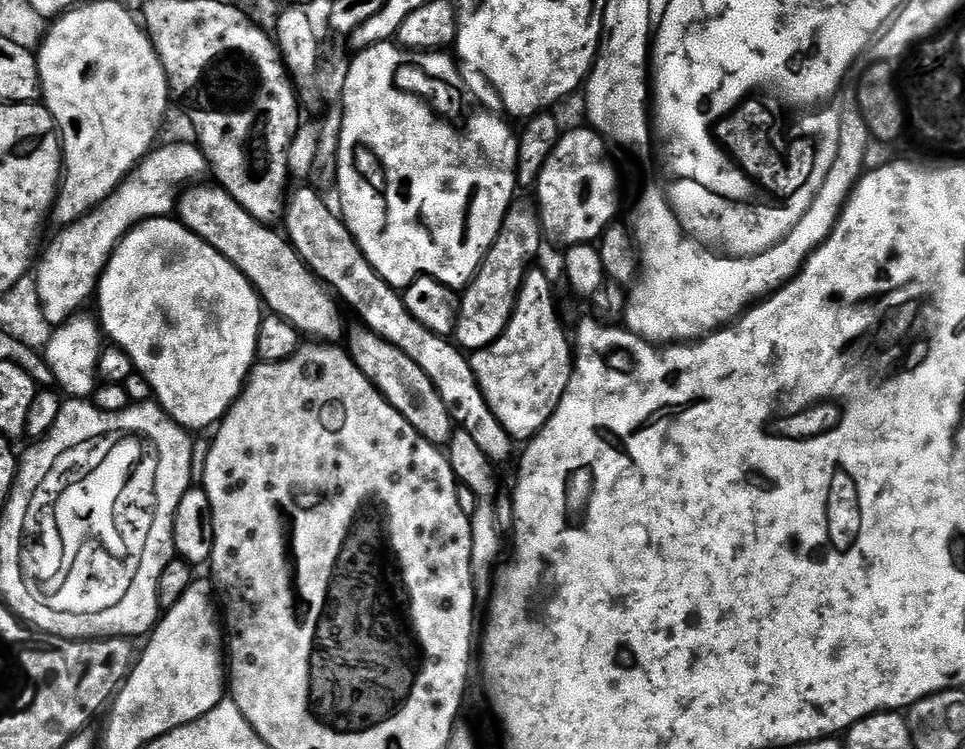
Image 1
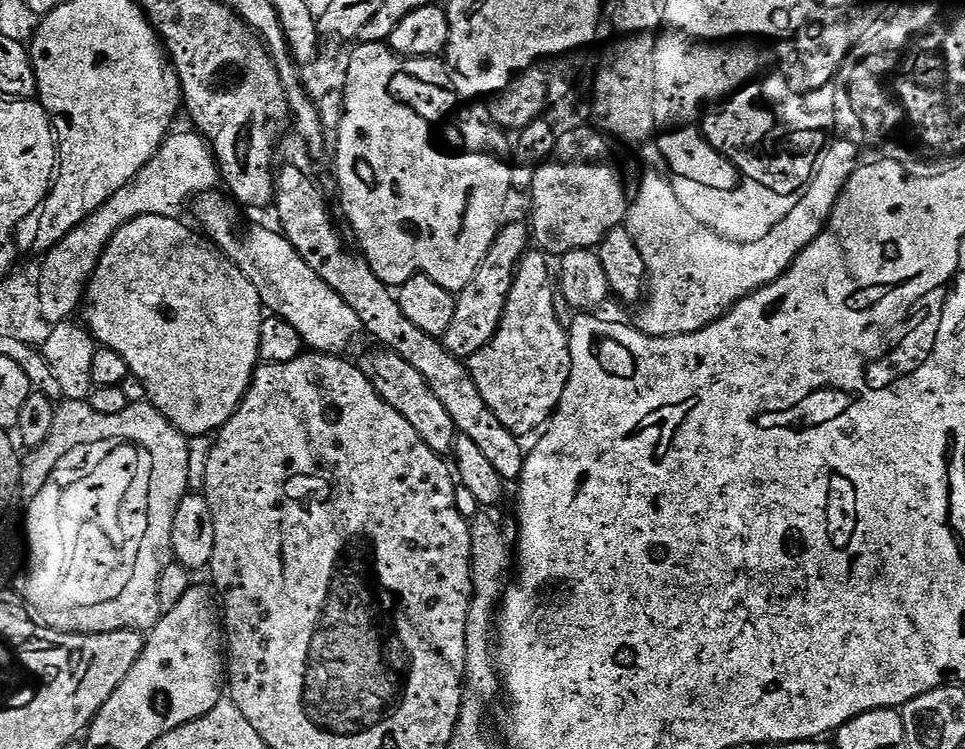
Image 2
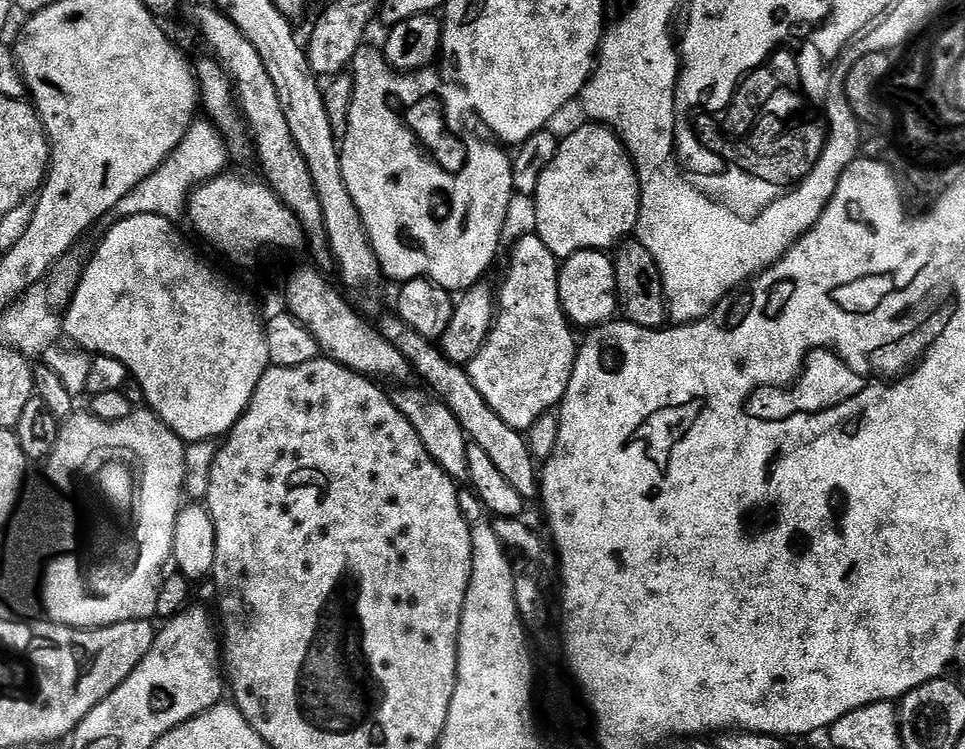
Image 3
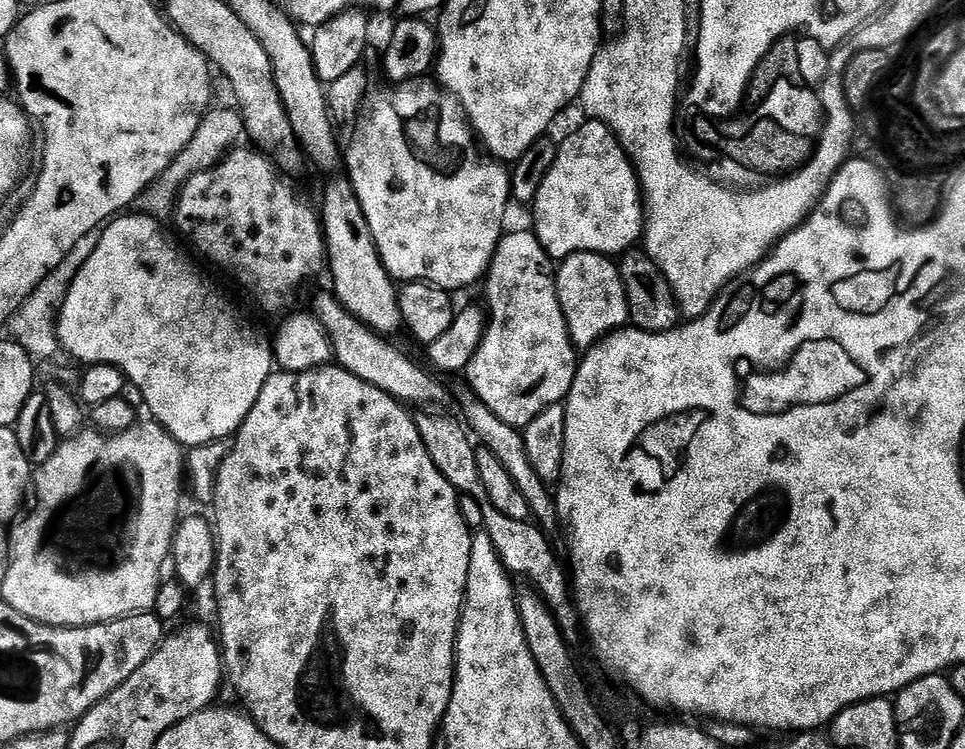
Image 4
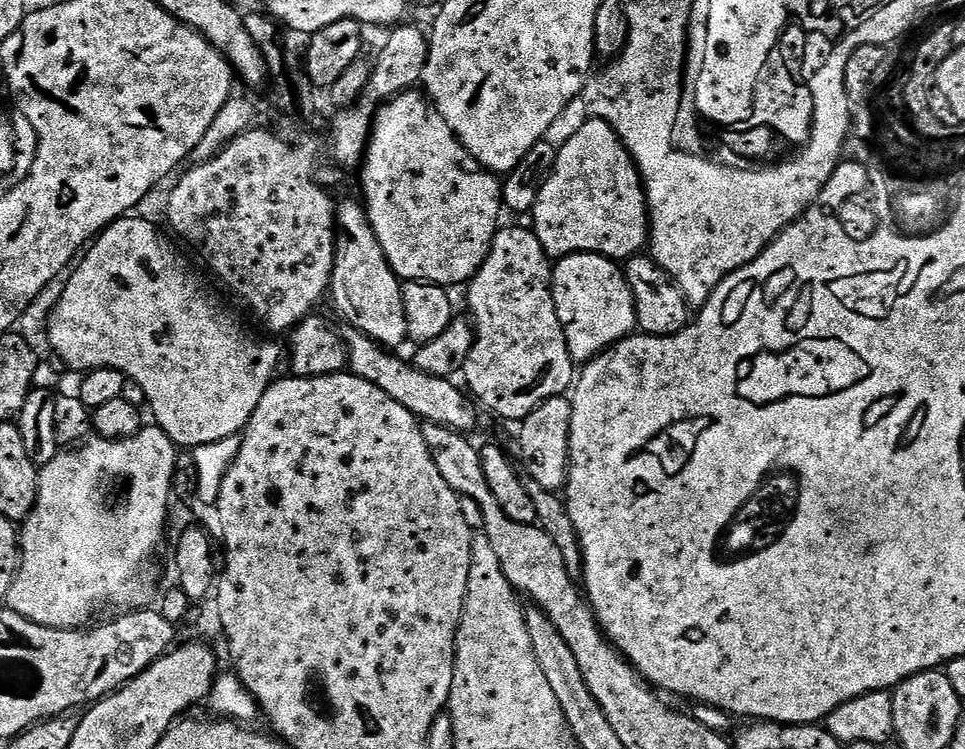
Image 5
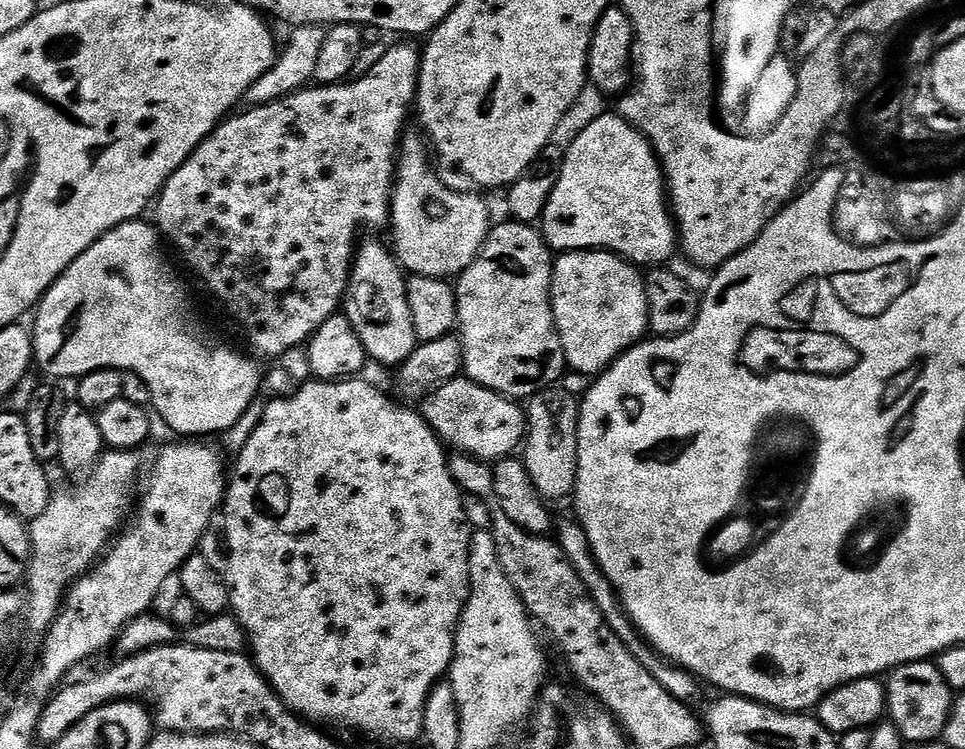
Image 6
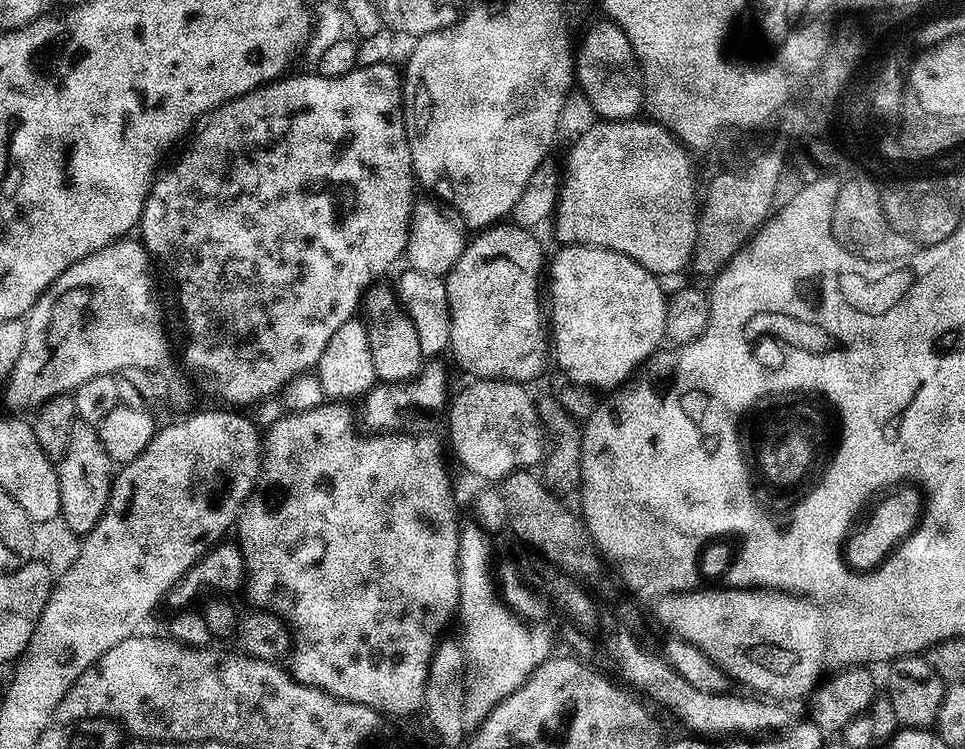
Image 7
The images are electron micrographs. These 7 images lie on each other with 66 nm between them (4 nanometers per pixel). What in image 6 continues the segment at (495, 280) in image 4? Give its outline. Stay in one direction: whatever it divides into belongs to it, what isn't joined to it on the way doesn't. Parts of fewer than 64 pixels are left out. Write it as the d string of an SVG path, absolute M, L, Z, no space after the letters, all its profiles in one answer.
M497 223L489 231L476 261L455 281L456 322L458 339L464 345L463 375L508 400L527 402L539 392L559 385L566 373L562 342L552 313L554 252L533 225L507 223Z

